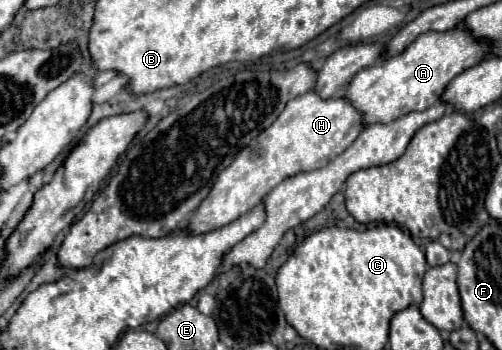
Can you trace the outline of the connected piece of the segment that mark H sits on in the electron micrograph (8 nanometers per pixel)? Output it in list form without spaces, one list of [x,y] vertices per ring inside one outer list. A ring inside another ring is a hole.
[[[310,90],[290,100],[274,124],[260,132],[218,176],[210,194],[204,198],[184,228],[192,234],[202,234],[226,226],[228,222],[252,210],[252,206],[268,196],[284,178],[326,166],[358,138],[362,128],[362,112],[342,96],[324,100],[314,90]]]

